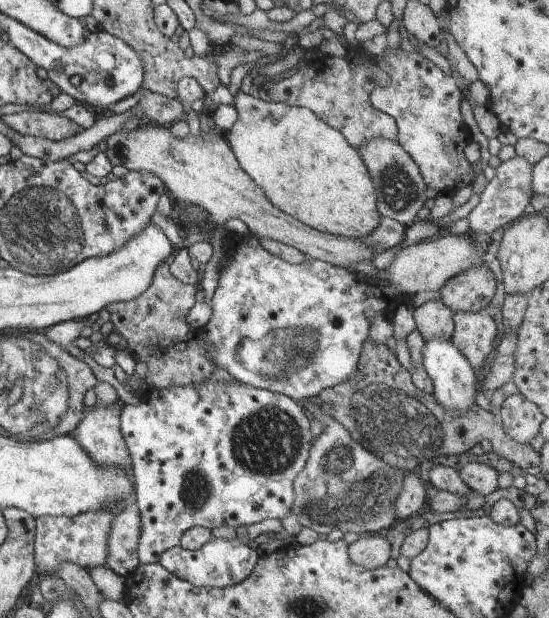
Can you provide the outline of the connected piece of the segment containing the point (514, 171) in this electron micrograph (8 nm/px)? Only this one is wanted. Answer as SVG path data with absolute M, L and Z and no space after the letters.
M516 155L496 167L494 179L486 185L480 203L468 215L469 227L476 234L492 234L499 229L508 229L512 223L530 210L533 195L531 185L532 167L524 157Z

